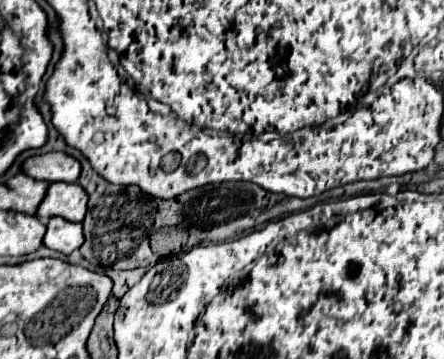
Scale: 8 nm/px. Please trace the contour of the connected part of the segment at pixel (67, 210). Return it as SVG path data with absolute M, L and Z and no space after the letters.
M52 183L36 215L40 219L64 217L68 221L80 223L86 211L88 211L88 195L78 183Z

